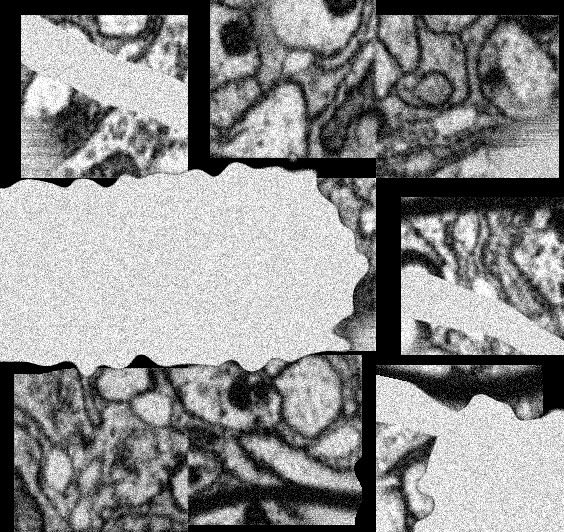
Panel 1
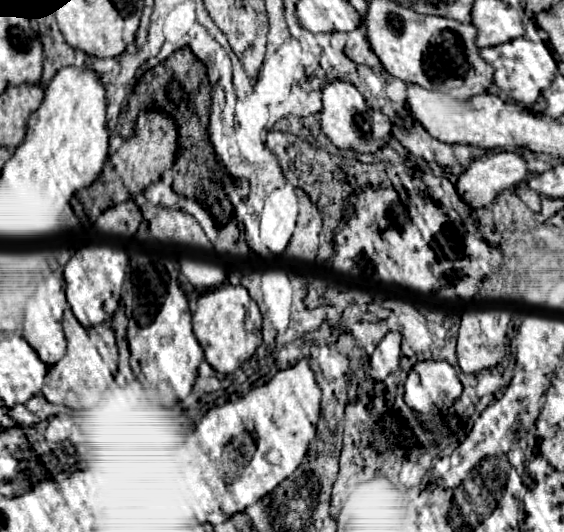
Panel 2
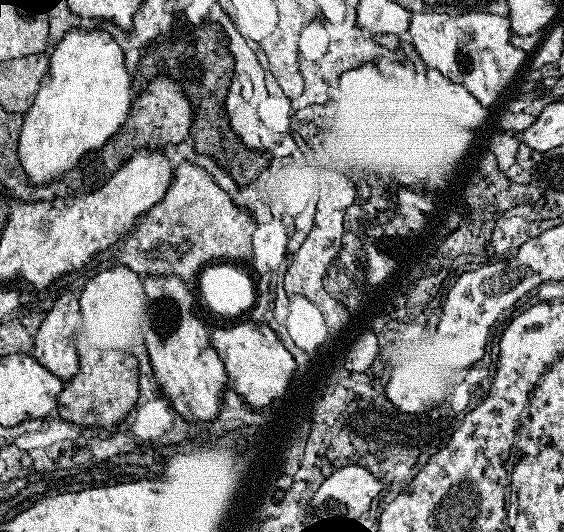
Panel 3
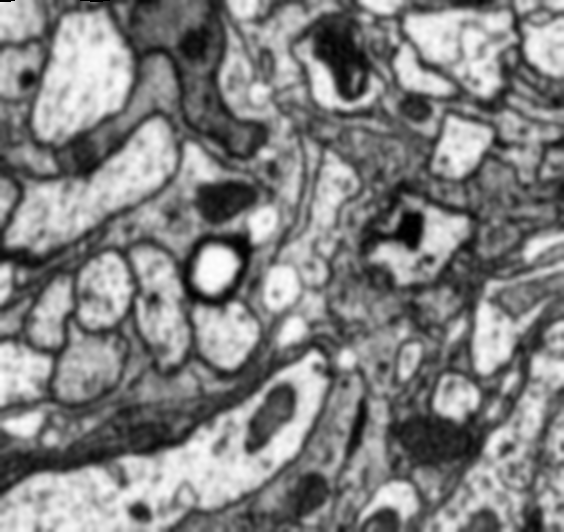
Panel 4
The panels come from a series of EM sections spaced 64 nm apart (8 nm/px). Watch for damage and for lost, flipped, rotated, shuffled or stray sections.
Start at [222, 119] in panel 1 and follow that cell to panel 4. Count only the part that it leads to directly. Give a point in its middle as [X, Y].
[14, 72]

